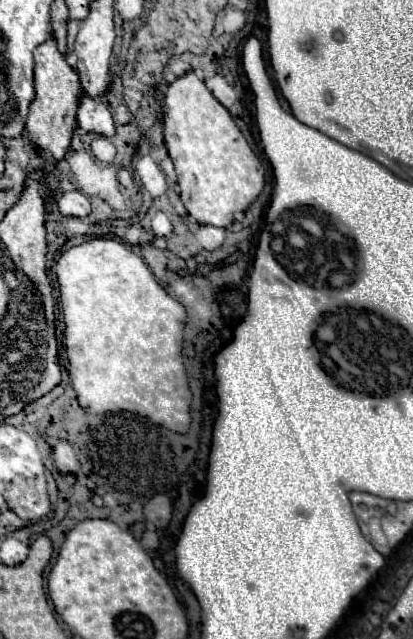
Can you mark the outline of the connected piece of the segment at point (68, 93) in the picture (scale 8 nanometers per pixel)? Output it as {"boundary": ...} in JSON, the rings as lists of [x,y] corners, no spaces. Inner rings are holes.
{"boundary":[[[54,36],[42,42],[34,50],[34,84],[36,84],[36,100],[30,106],[30,114],[26,118],[26,138],[30,144],[38,146],[38,150],[50,150],[56,160],[62,160],[72,138],[72,124],[76,120],[78,108],[78,92],[80,78],[76,70],[68,64],[66,56],[60,54]]]}

